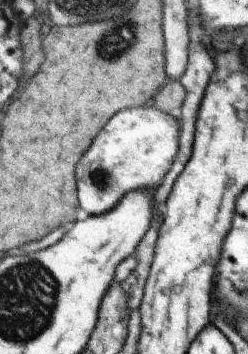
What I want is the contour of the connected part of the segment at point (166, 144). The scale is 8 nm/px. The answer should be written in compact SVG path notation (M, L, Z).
M152 103L117 113L105 133L93 141L93 149L85 153L77 167L77 185L80 207L89 216L103 215L129 192L159 187L175 164L180 153L181 121L174 113L158 110Z

